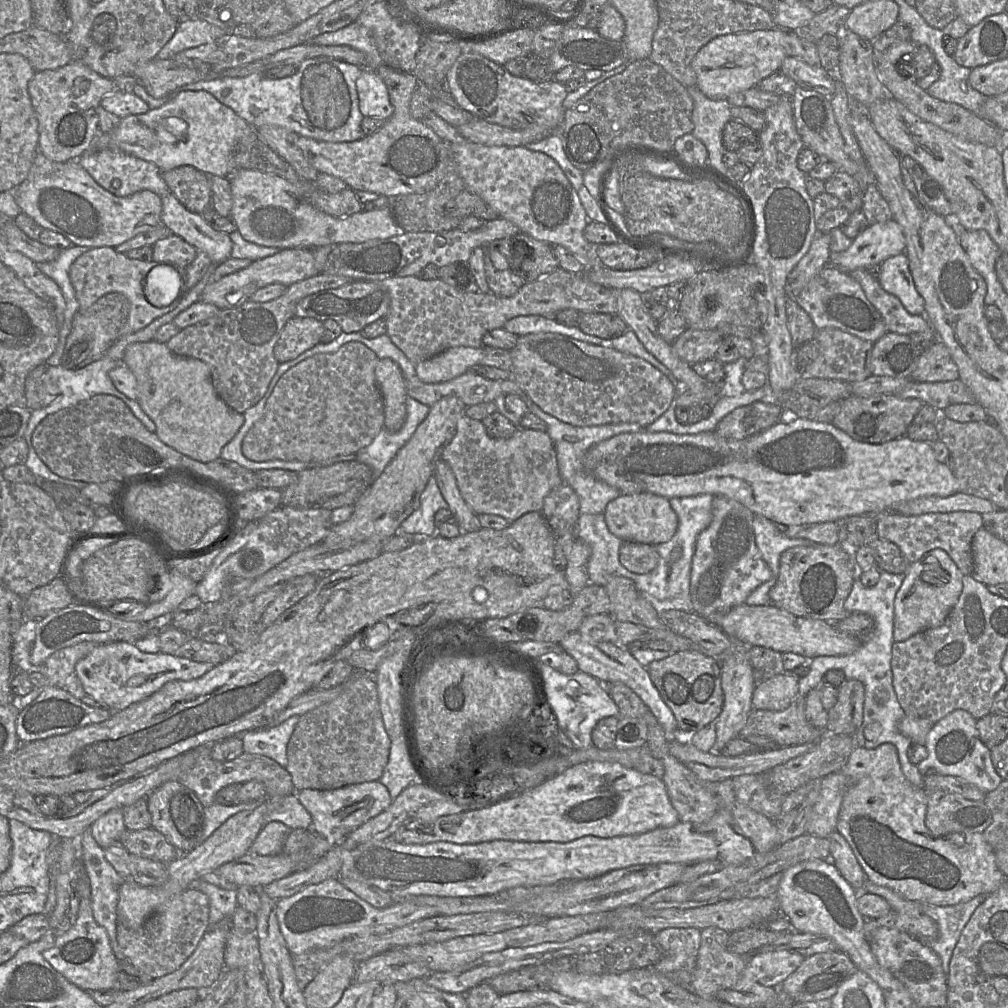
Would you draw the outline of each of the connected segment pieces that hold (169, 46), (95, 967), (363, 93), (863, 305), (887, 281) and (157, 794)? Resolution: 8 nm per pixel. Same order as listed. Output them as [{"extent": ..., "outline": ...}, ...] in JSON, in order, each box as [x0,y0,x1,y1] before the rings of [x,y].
[{"extent":[156,18,226,59],"outline":[[[182,18],[174,35],[159,50],[156,58],[172,59],[181,51],[210,43],[223,35],[226,35],[224,30],[200,18]]]},{"extent":[43,900,119,991],"outline":[[[80,900],[79,912],[73,926],[55,938],[52,948],[43,951],[44,959],[68,981],[85,991],[107,990],[115,987],[119,961],[110,944],[108,934],[94,919],[91,900]]]},{"extent":[356,69,392,120],"outline":[[[364,69],[356,81],[356,89],[363,117],[388,120],[392,116],[387,87],[375,71]]]},{"extent":[795,264,887,343],"outline":[[[829,264],[810,280],[795,300],[817,329],[837,328],[872,343],[887,333],[882,315],[867,299],[861,285],[850,274]]]},{"extent":[879,253,925,314],"outline":[[[905,253],[886,259],[880,266],[879,283],[881,287],[899,298],[910,314],[924,314],[925,302],[915,287]]]},{"extent":[146,781,205,853],"outline":[[[169,781],[146,797],[151,827],[162,833],[179,853],[188,853],[203,842],[205,807],[197,795],[178,781]]]}]

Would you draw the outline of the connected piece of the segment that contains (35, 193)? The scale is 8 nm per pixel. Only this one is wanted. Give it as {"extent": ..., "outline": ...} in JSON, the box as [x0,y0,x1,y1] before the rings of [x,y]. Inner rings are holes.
{"extent":[13,152,162,247],"outline":[[[37,152],[27,178],[13,191],[22,213],[33,218],[43,229],[64,235],[72,245],[117,247],[136,235],[150,231],[162,224],[161,197],[152,191],[142,190],[130,196],[118,197],[101,187],[77,160],[55,162]]]}

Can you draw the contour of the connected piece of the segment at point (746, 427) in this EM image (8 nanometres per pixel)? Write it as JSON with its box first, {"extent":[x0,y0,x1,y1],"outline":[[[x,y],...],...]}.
{"extent":[714,401,785,439],"outline":[[[756,401],[727,414],[714,432],[725,438],[743,439],[765,431],[785,418],[785,411],[776,402]]]}

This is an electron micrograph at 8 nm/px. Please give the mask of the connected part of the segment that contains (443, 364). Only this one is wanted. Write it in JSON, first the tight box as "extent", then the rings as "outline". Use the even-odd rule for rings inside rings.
{"extent":[415,346,484,383],"outline":[[[484,346],[451,347],[415,365],[419,380],[424,383],[440,383],[452,380],[480,364]]]}

